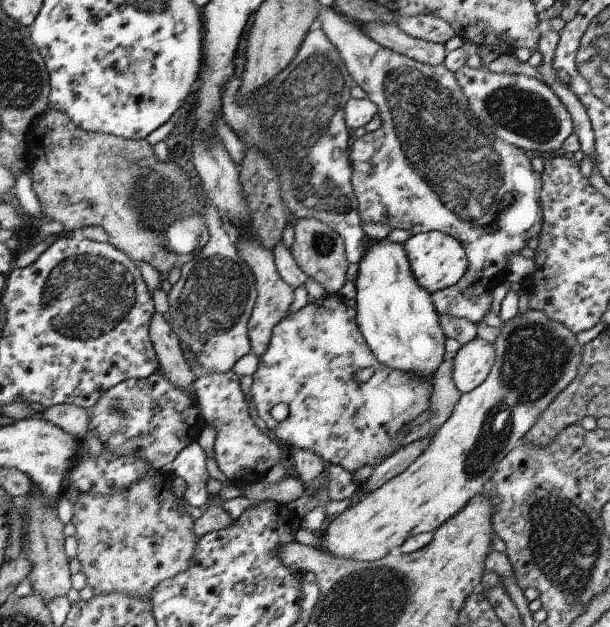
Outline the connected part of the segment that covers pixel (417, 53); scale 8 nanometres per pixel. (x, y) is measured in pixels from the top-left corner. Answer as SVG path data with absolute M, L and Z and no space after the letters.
M370 22L361 28L364 28L366 35L382 47L426 65L437 66L442 64L447 54L444 44L412 37L404 33L397 25Z

